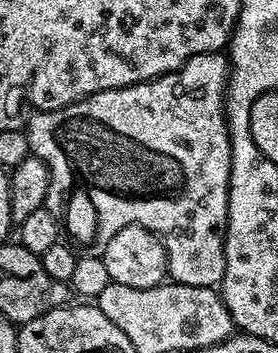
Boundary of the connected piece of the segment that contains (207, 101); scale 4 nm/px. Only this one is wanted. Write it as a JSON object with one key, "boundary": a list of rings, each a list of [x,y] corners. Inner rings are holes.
{"boundary":[[[227,54],[195,55],[178,71],[167,71],[145,83],[86,95],[62,109],[36,111],[33,119],[27,120],[29,152],[37,155],[50,173],[47,209],[60,222],[69,240],[77,239],[88,249],[91,243],[109,243],[114,233],[138,225],[168,237],[164,239],[164,248],[168,254],[167,278],[171,282],[216,287],[224,280],[232,156],[228,118],[224,115],[229,70]],[[172,234],[180,235],[180,239],[170,239],[168,235]]]}

